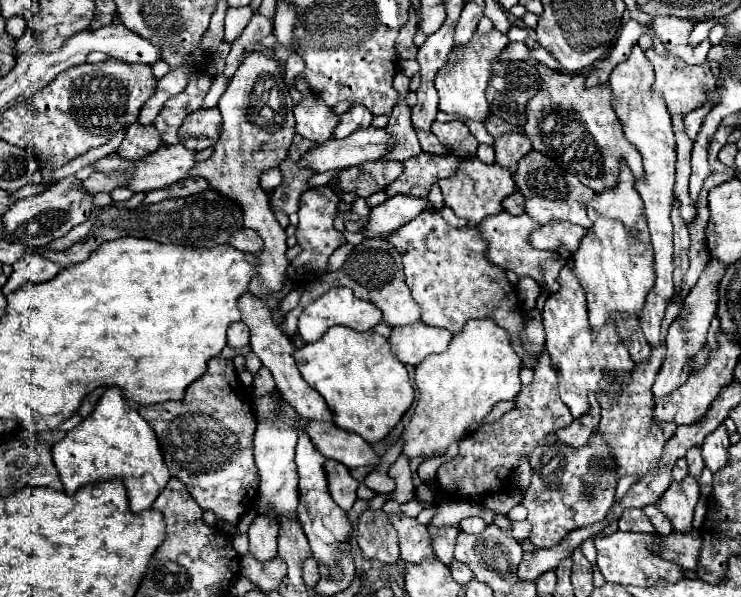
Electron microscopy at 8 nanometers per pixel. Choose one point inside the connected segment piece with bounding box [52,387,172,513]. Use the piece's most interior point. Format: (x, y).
(113, 442)

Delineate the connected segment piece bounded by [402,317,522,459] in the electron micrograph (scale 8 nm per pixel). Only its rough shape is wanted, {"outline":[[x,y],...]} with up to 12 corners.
{"outline":[[472,319],[414,371],[408,459],[444,453],[520,393],[520,357]]}

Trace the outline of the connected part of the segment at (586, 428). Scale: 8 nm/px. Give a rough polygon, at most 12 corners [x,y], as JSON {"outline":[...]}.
{"outline":[[588,393],[590,409],[556,433],[570,447],[584,445],[600,423],[596,393]]}

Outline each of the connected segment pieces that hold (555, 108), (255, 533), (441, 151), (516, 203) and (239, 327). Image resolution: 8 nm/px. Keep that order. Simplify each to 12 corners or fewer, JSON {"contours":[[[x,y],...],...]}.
{"contours":[[[536,63],[532,147],[600,193],[640,153],[608,83]],[[258,515],[248,529],[258,561],[276,557],[278,521]],[[416,129],[424,153],[448,155],[444,147],[432,133]],[[512,193],[504,199],[504,211],[522,215],[522,197]],[[242,321],[230,325],[228,343],[244,347],[250,339],[248,327]]]}

